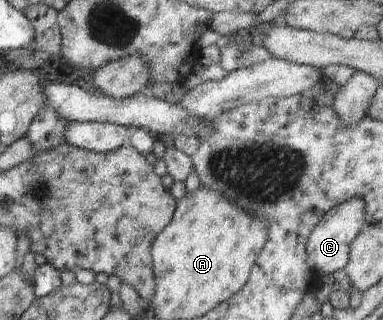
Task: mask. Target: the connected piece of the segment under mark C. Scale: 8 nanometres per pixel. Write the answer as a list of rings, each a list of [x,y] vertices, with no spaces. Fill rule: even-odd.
[[[353,198],[332,207],[321,218],[321,221],[313,228],[308,237],[306,250],[308,253],[308,264],[311,270],[317,273],[332,274],[338,269],[345,269],[350,258],[350,245],[359,232],[365,227],[365,206],[361,198]]]

